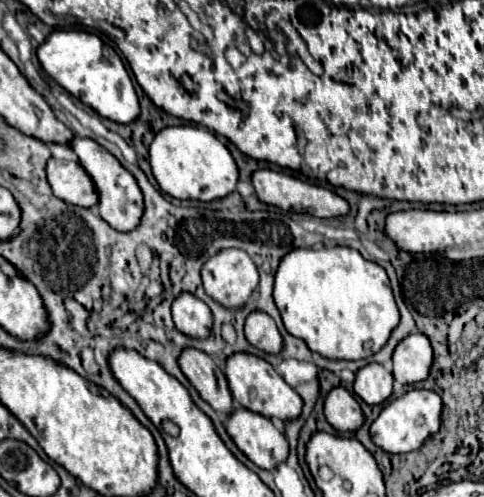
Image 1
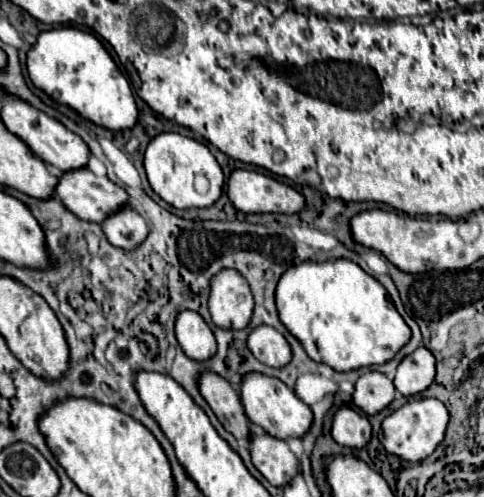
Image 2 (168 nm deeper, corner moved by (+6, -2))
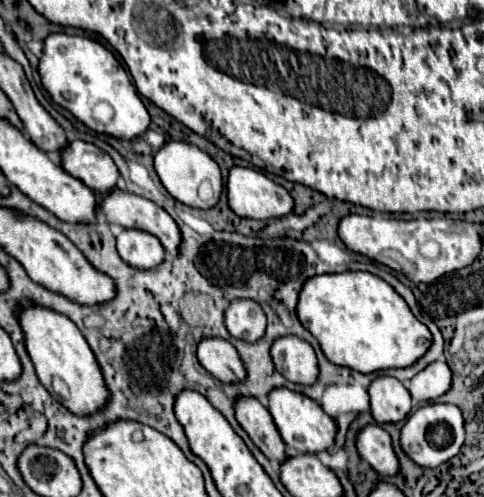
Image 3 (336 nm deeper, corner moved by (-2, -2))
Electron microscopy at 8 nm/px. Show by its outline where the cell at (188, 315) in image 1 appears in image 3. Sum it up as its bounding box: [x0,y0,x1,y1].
[196,337,244,383]

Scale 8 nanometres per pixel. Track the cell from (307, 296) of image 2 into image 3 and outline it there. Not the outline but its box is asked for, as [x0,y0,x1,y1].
[296,271,432,373]

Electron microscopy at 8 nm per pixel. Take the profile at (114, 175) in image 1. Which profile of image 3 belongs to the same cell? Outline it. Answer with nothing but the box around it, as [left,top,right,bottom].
[116,229,164,269]

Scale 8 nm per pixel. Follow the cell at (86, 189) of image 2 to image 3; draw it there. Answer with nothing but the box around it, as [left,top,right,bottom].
[98,187,180,255]

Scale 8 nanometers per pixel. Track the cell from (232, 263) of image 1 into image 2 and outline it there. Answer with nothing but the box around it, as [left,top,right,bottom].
[210,269,254,329]

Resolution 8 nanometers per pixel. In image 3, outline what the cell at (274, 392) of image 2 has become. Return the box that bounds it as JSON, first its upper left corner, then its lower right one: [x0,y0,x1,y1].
[268,387,336,453]

